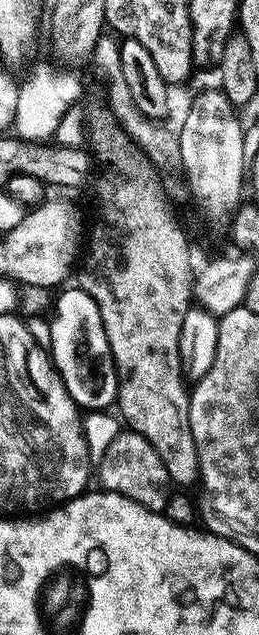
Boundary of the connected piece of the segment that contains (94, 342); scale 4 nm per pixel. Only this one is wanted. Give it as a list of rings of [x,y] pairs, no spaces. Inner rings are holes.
[[[63,288],[63,293],[59,297],[57,294],[53,302],[55,317],[50,325],[50,353],[62,376],[62,385],[66,388],[63,390],[74,404],[86,411],[106,411],[111,408],[108,399],[118,395],[118,375],[100,375],[100,371],[114,365],[112,357],[100,357],[100,353],[110,350],[108,335],[104,335],[104,323],[94,300],[82,288],[73,288]]]

